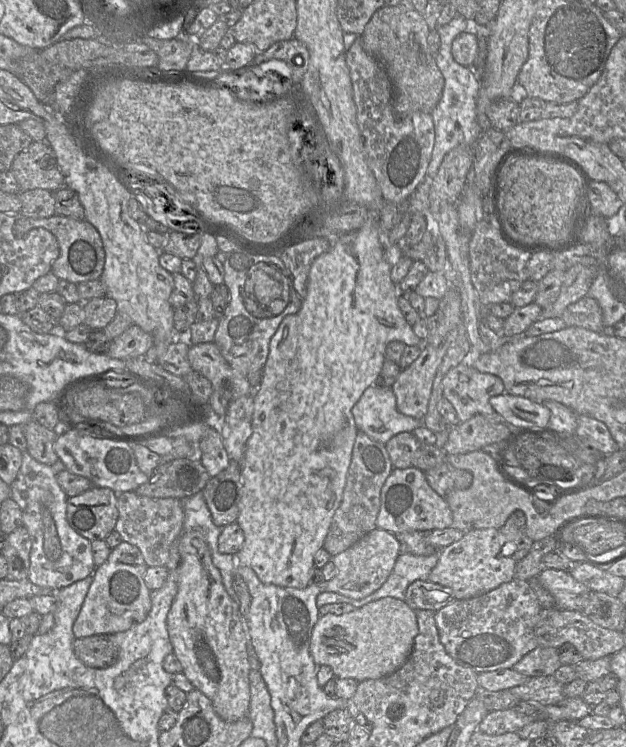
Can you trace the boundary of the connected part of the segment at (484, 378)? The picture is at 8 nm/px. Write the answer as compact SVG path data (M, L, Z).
M470 344L467 356L443 377L443 397L453 405L459 422L465 422L475 415L502 420L489 400L505 393L503 382L498 376L473 368L471 358L473 352Z

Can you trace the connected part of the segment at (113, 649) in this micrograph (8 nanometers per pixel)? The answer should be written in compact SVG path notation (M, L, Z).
M97 634L75 638L73 650L76 657L90 668L107 668L114 665L119 657L119 649L111 641L111 635Z

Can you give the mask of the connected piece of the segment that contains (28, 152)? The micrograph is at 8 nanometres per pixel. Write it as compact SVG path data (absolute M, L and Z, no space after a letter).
M45 140L33 141L13 160L10 169L19 185L19 192L30 189L47 189L55 192L64 187L56 154Z

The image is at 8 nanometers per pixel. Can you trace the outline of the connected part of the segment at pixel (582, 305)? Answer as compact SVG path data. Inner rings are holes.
M586 295L570 304L562 313L566 327L580 327L593 332L604 332L603 314L597 300Z

